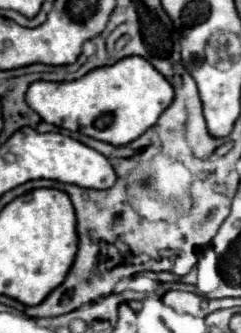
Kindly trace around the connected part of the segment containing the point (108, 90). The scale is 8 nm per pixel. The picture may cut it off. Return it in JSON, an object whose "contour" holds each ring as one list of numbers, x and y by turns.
{"contour":[[139,55,125,57,113,65,97,67,77,81,35,81,27,91,29,107,33,107,33,111,37,111,47,123,69,131,79,131,111,145,127,145,143,135,155,125,171,101,171,83]]}

